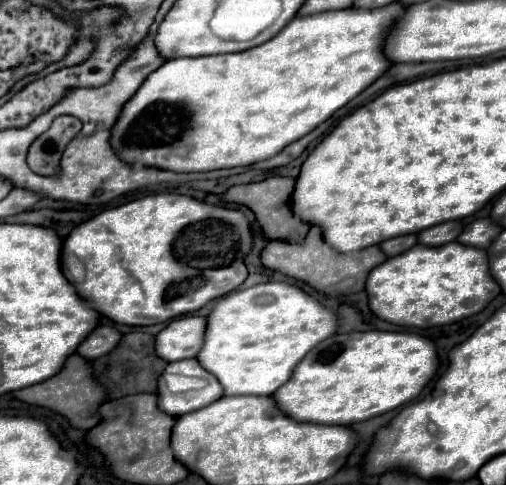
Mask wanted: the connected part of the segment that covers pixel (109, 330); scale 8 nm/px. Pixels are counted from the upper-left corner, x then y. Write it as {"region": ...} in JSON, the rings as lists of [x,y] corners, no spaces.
{"region":[[[96,327],[88,339],[78,347],[78,353],[86,359],[98,359],[102,355],[106,355],[108,351],[112,351],[116,347],[116,343],[120,343],[122,333],[116,331],[114,327]]]}

